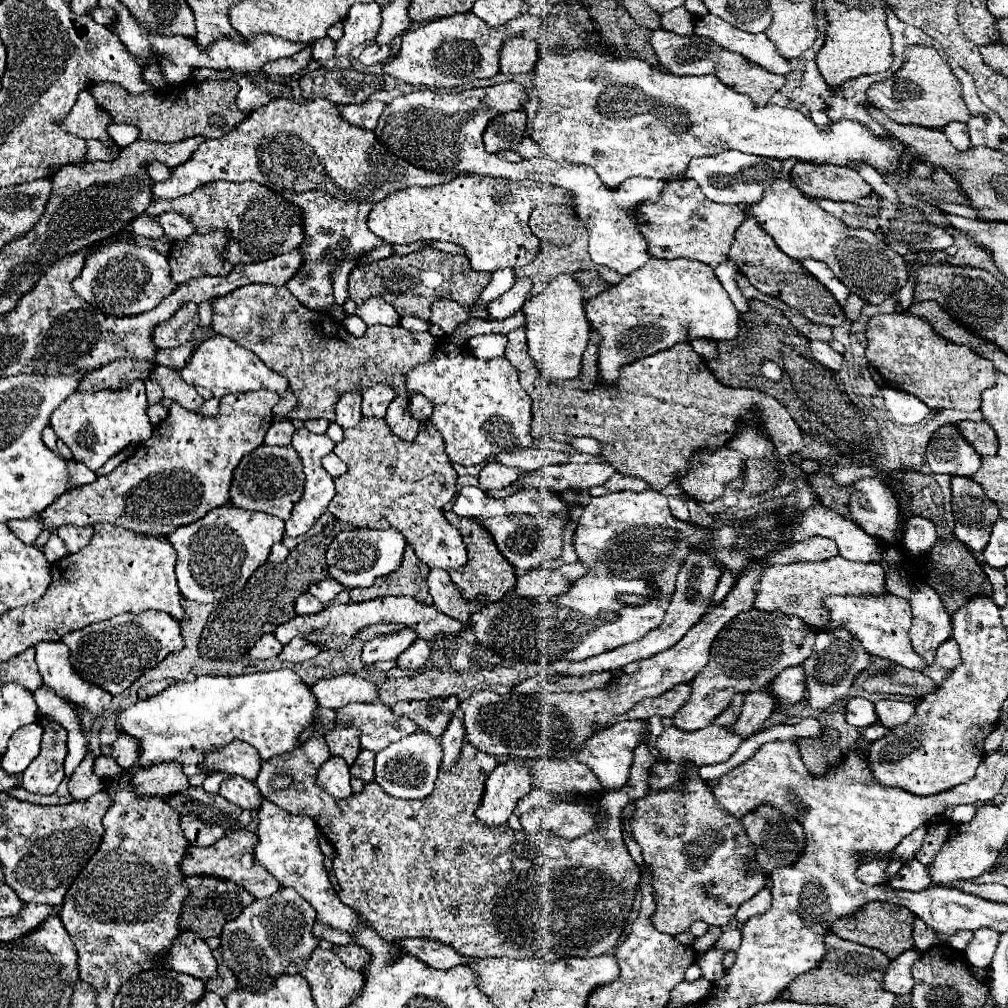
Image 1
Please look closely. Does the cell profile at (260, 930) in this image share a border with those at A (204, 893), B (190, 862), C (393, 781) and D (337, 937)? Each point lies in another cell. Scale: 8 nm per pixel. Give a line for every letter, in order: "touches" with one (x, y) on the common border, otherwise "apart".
A: touches (236, 917)
B: touches (270, 895)
C: apart
D: touches (314, 932)

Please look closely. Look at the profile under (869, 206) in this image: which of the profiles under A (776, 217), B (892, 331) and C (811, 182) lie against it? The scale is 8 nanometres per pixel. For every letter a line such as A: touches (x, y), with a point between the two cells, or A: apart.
A: touches (841, 220)
B: apart
C: touches (843, 201)

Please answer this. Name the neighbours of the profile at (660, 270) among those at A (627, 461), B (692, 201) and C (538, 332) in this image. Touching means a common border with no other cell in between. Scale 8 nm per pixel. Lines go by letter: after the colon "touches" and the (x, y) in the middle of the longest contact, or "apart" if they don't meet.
A: touches (640, 359)
B: touches (685, 257)
C: touches (586, 317)

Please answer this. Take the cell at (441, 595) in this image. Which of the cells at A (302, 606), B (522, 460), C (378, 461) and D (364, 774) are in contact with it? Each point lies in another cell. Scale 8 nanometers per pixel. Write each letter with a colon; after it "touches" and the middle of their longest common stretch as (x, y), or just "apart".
A: apart
B: apart
C: touches (440, 568)
D: apart

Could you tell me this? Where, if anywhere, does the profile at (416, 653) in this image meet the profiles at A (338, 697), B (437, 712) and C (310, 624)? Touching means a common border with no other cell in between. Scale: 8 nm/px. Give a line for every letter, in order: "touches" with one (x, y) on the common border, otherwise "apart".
A: apart
B: apart
C: touches (424, 638)

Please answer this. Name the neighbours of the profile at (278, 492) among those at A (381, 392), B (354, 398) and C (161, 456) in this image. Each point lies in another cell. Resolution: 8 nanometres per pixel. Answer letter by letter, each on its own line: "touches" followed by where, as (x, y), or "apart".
A: apart
B: apart
C: touches (236, 467)

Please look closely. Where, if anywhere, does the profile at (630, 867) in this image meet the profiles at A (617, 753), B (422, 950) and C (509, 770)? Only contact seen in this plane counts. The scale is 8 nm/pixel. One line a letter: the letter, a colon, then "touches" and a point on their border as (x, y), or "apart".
A: touches (630, 767)
B: touches (439, 941)
C: touches (481, 800)

